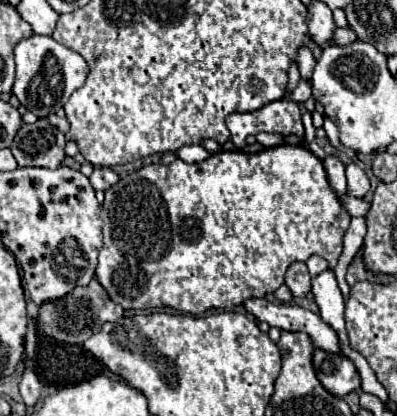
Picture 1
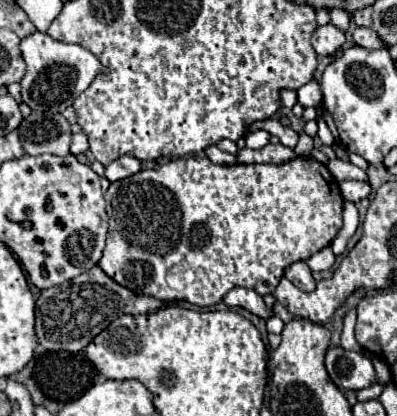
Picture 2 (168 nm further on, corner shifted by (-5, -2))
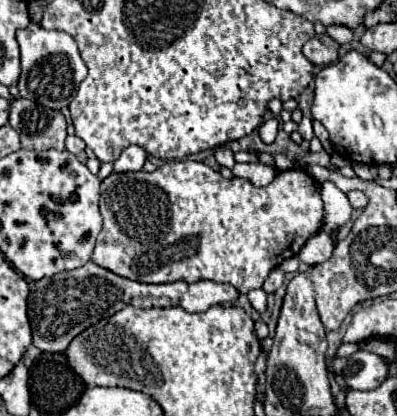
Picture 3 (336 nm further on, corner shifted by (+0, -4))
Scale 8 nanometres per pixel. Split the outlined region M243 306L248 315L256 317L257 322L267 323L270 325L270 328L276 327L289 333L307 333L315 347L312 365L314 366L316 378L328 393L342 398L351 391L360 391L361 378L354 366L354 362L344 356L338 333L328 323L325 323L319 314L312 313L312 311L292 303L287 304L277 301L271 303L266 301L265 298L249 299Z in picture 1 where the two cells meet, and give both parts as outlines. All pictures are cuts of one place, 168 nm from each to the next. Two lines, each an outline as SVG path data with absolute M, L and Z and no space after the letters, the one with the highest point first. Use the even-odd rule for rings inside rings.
M265 298L249 299L243 306L248 315L256 317L257 322L265 322L270 328L289 333L307 333L315 349L344 356L338 333L317 313L292 303L271 303Z
M315 349L312 365L316 378L328 393L342 398L351 391L360 391L361 378L358 370L346 356Z

